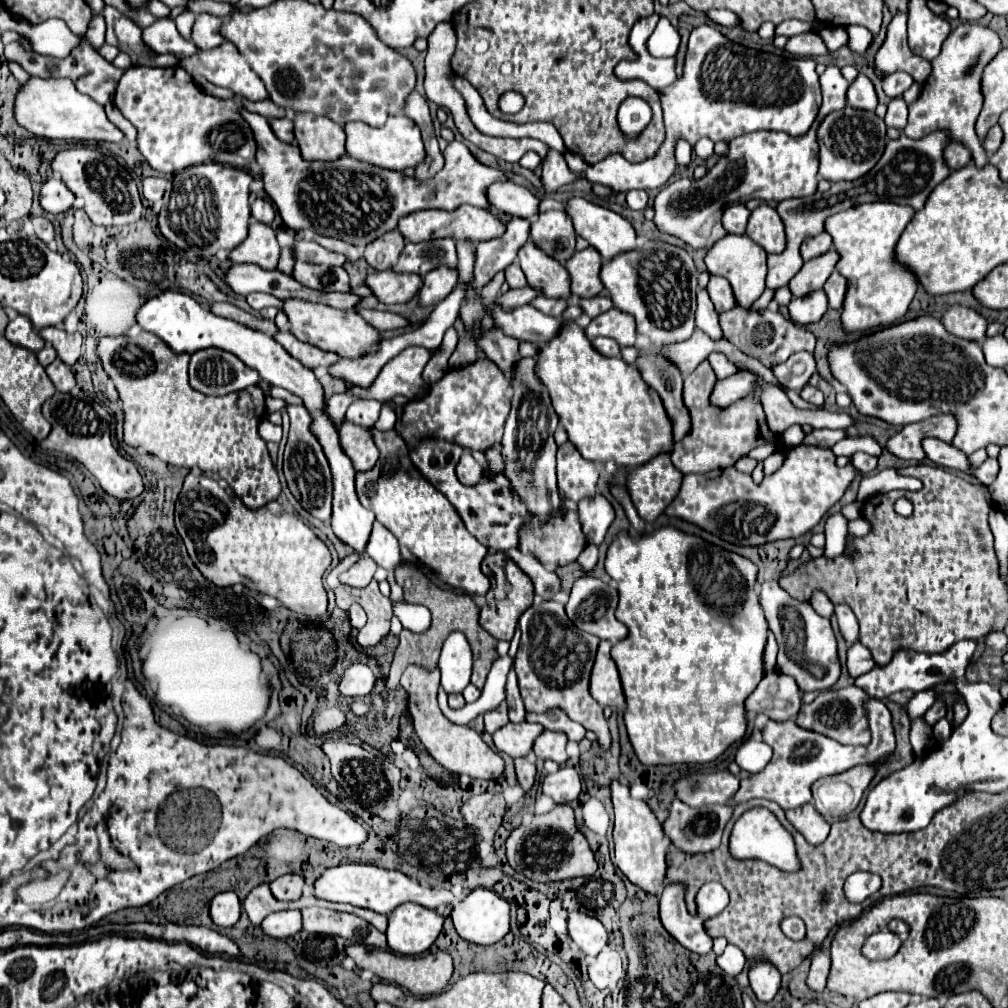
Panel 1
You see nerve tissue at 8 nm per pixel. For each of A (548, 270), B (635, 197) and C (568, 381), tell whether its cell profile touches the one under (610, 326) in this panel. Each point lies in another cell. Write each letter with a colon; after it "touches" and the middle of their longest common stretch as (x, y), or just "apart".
A: apart
B: apart
C: touches (586, 335)

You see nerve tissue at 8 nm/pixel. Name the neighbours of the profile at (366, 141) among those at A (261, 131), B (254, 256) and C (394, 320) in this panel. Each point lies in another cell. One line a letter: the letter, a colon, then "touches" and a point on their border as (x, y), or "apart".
A: touches (373, 164)
B: apart
C: apart

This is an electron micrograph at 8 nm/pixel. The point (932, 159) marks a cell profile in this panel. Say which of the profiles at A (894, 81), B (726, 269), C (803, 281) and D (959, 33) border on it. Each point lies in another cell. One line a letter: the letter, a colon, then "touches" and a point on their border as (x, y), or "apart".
A: apart
B: touches (766, 270)
C: touches (796, 273)
D: touches (927, 134)

